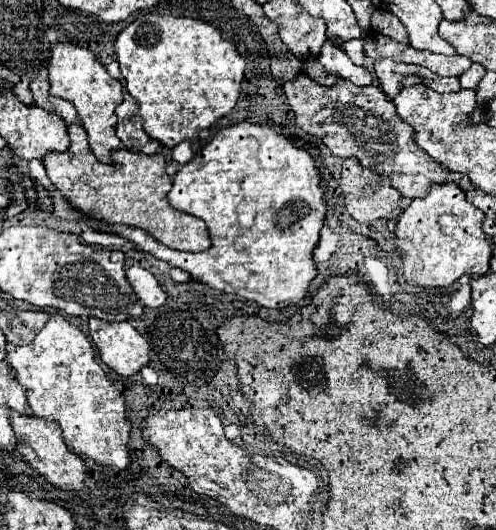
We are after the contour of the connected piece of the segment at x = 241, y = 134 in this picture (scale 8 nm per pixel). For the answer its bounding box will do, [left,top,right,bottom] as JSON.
[88,122,326,308]

